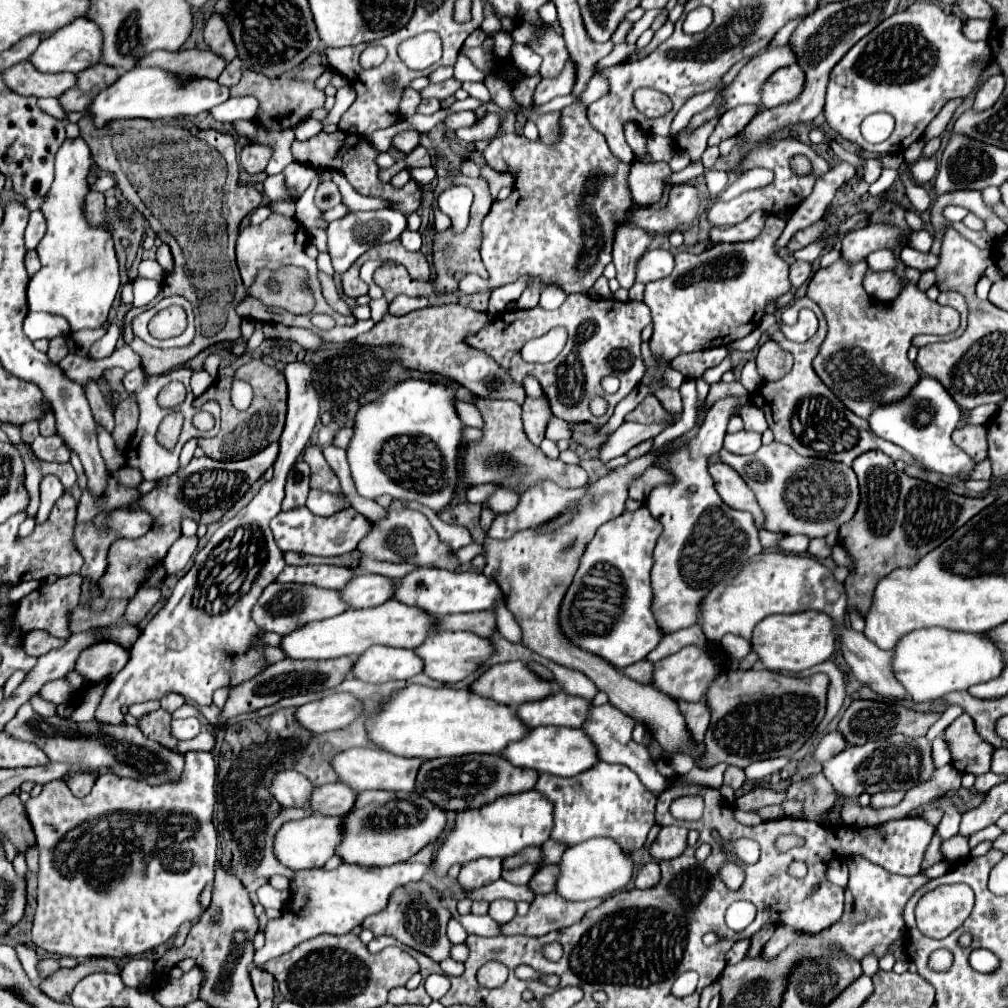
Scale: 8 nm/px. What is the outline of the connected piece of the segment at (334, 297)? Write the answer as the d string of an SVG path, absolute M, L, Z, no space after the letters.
M318 272L318 280L320 280L320 286L322 286L322 294L326 298L326 302L340 314L348 316L350 314L350 308L346 306L346 302L338 296L338 290L336 290L336 284L332 280L332 276L324 274L324 272Z

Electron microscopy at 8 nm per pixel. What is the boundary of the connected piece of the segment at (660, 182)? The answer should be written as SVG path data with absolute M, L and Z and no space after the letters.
M656 162L650 168L632 166L628 176L628 190L638 206L656 204L664 192L664 178L670 176L666 162Z

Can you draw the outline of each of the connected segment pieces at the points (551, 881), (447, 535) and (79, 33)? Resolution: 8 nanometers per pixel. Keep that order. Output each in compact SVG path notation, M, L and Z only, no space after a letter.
M544 864L540 866L540 870L536 870L528 886L532 888L534 894L548 894L556 890L556 878L558 878L558 866Z
M428 508L428 512L426 512L426 518L430 520L430 524L438 530L438 534L440 534L440 538L442 538L442 542L446 542L446 544L450 544L452 548L462 548L462 546L468 546L470 542L472 542L472 536L470 536L470 532L468 532L468 528L464 528L464 526L450 526L450 524L444 524L444 522L440 522L436 516L434 516L434 512Z
M82 18L82 20L74 20L72 24L68 24L68 28L60 28L60 32L46 36L36 48L36 52L28 58L28 62L32 62L34 68L38 68L38 72L44 72L44 74L54 74L54 72L76 74L100 62L100 58L102 58L102 32L94 22Z

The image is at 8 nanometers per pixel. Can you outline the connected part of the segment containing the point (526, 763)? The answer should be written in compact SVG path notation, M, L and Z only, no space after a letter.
M556 726L532 728L522 740L508 744L504 752L500 752L500 756L504 756L516 768L532 768L536 772L548 772L564 778L576 776L598 762L596 746L592 744L592 740L588 740L588 736L580 728L576 730L576 728L556 728Z

